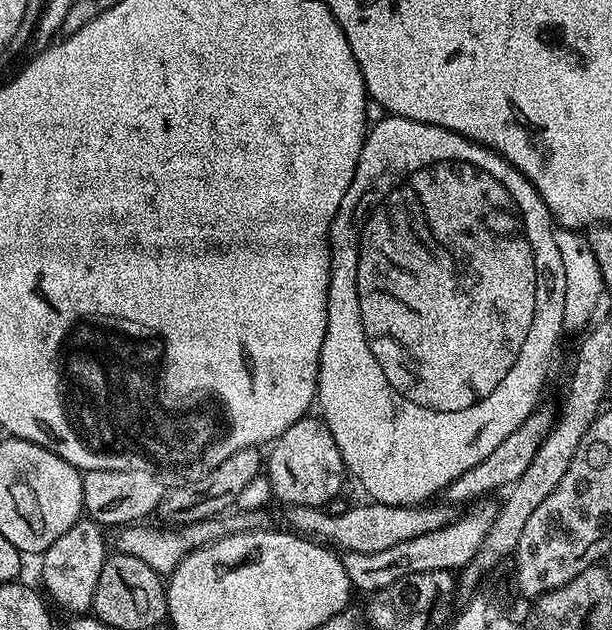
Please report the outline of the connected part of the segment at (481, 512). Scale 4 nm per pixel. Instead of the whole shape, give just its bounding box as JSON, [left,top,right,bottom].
[342,500,500,592]

